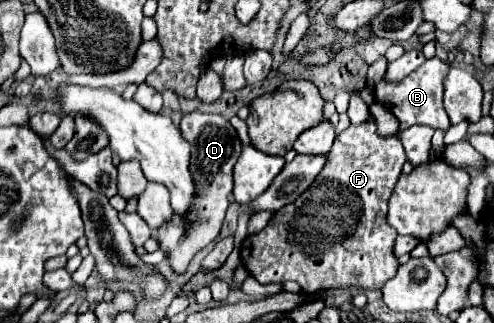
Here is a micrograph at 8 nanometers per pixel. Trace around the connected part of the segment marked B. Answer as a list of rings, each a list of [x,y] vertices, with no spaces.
[[[438,56],[426,60],[426,64],[422,64],[418,70],[414,70],[410,76],[406,76],[404,80],[400,80],[398,84],[390,84],[386,80],[378,82],[374,86],[374,100],[380,102],[382,106],[386,106],[398,120],[400,120],[400,128],[410,128],[414,124],[426,124],[430,128],[442,128],[448,130],[450,120],[444,112],[442,106],[442,84],[446,80],[446,72],[450,70],[450,64],[440,60]]]

